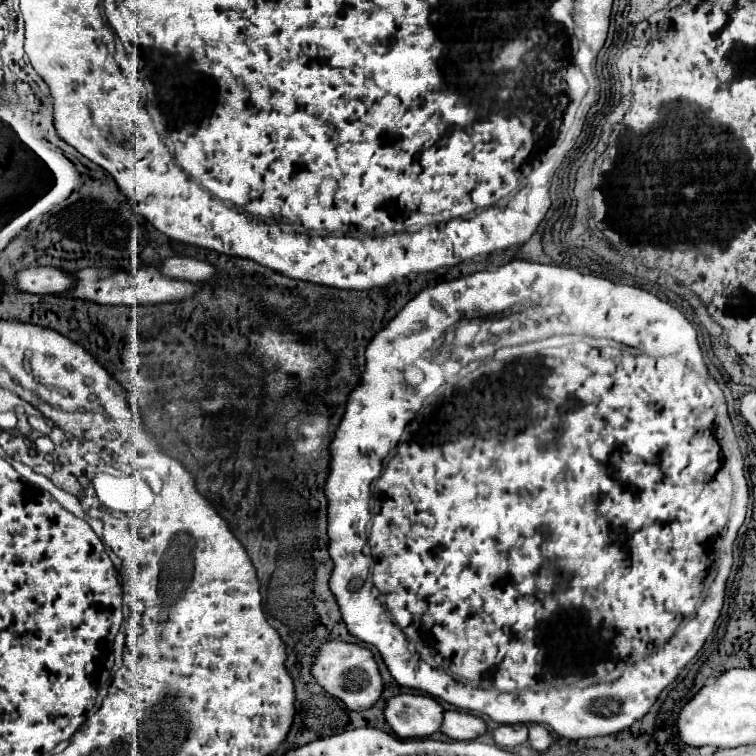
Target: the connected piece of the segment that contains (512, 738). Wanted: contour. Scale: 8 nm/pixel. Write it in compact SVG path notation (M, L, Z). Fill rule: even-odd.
M500 726L494 730L494 740L500 746L520 746L528 742L528 728L526 726Z

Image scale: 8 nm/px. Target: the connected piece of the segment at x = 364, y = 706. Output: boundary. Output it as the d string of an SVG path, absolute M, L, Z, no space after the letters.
M328 640L320 646L312 674L330 696L342 700L350 710L368 710L376 704L384 690L384 680L380 676L374 654L364 646L346 644L342 640Z

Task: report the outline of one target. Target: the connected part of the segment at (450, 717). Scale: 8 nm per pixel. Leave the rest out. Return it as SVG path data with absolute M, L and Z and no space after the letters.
M446 712L442 732L454 740L474 740L486 732L486 722L468 712Z

